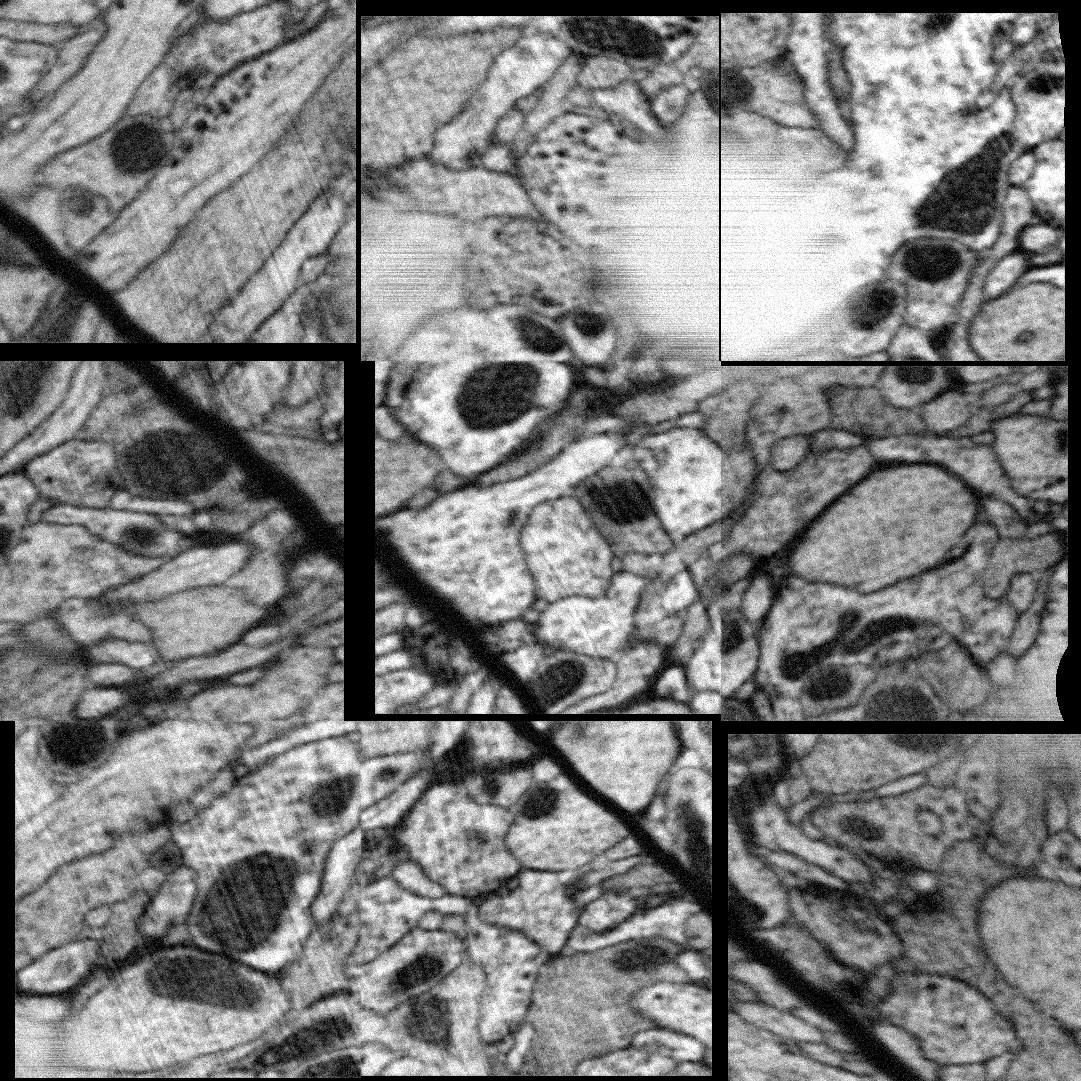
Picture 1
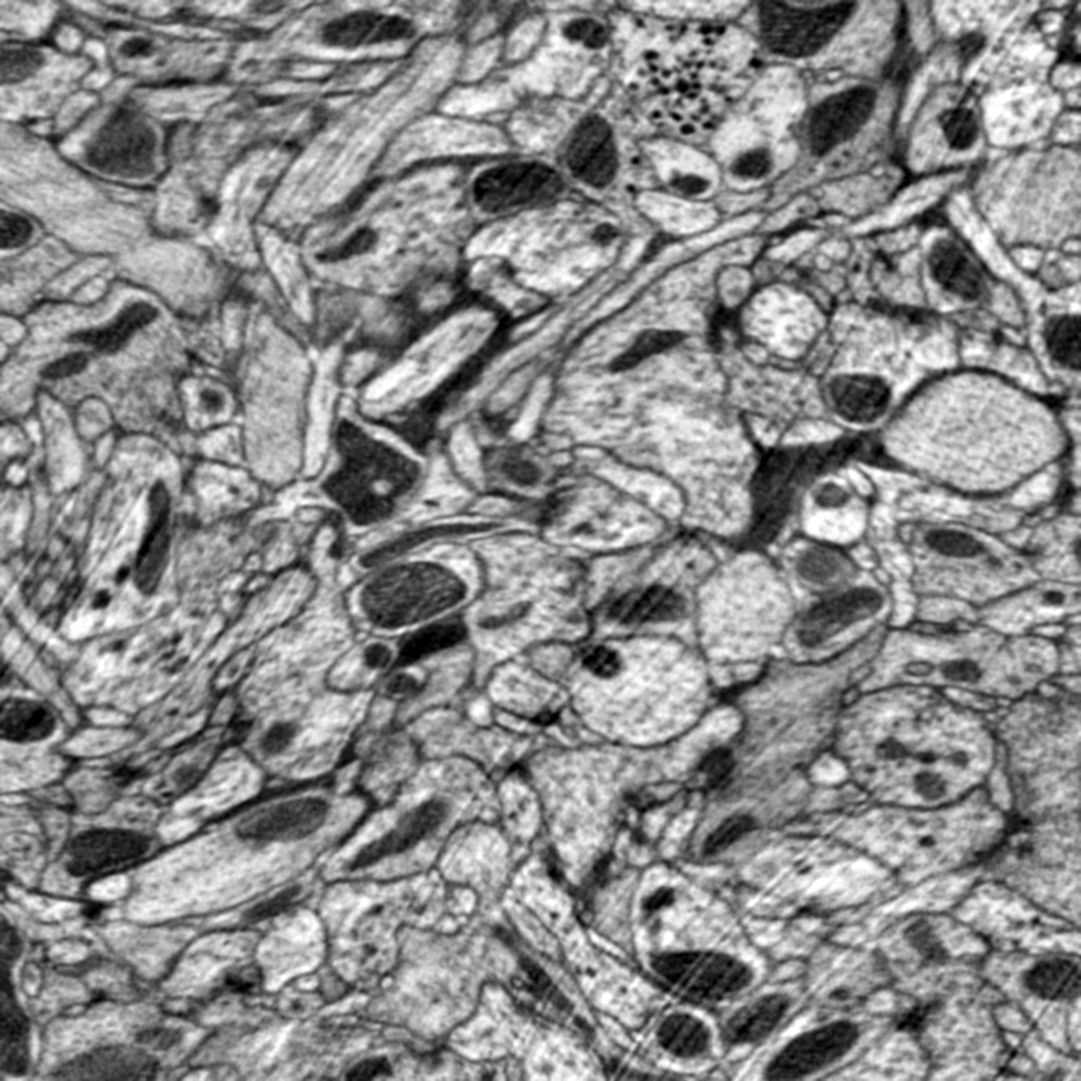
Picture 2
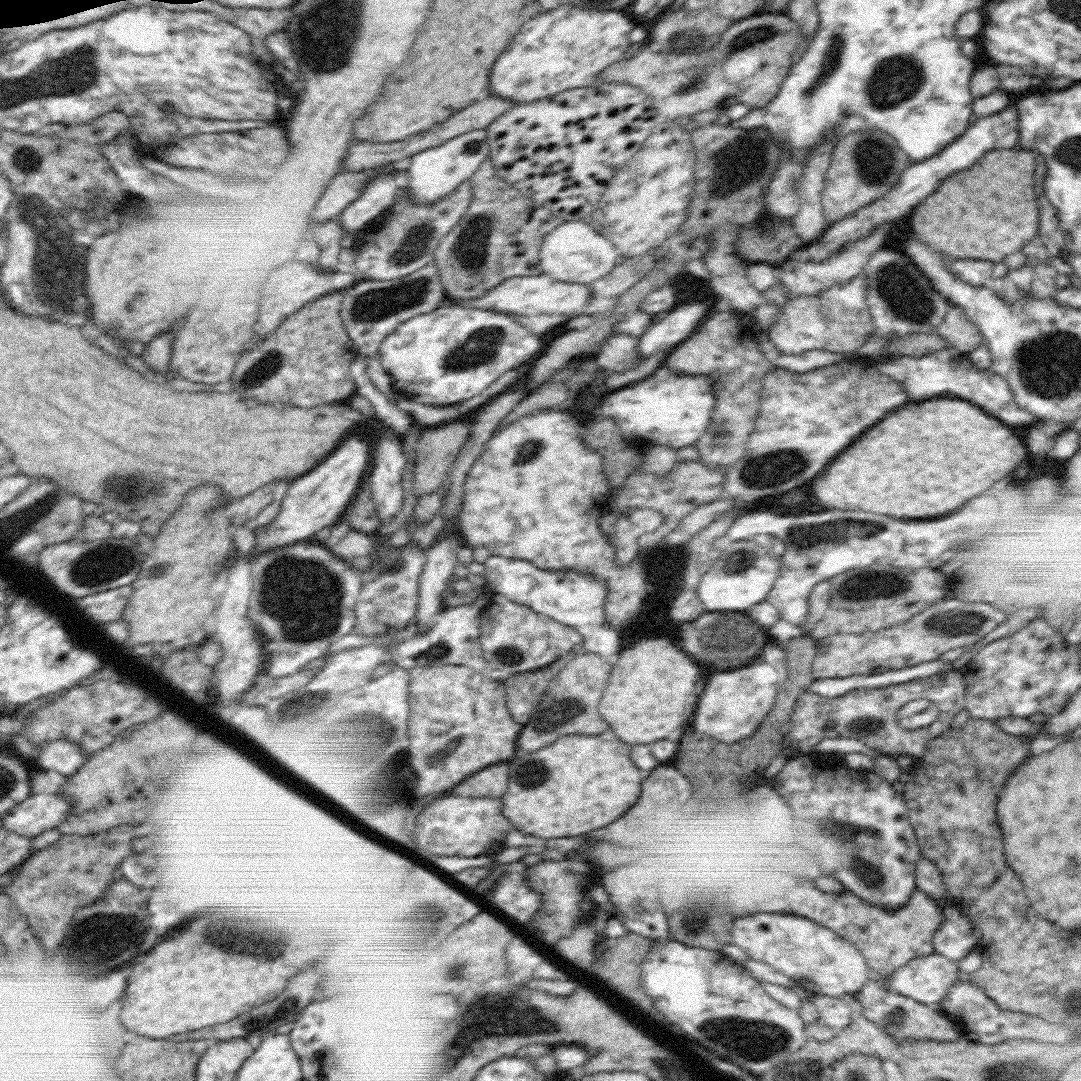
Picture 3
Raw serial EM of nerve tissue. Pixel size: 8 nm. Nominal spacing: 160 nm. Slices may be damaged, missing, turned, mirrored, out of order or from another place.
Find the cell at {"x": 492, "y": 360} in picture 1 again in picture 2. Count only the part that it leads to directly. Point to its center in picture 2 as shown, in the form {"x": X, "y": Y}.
{"x": 680, "y": 217}

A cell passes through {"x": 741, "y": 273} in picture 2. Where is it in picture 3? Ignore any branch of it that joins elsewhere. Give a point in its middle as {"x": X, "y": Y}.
{"x": 617, "y": 352}

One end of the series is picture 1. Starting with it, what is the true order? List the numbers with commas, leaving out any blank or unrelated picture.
1, 3, 2

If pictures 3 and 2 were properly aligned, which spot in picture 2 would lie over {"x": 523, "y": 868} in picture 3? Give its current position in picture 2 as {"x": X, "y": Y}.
{"x": 563, "y": 756}

